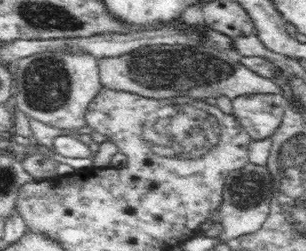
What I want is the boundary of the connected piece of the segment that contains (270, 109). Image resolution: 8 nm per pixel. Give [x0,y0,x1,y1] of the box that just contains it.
[231,93,288,140]

